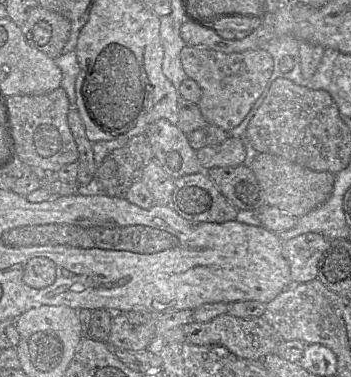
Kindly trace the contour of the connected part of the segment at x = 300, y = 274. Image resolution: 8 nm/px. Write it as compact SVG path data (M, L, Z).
M305 233L283 241L282 253L290 266L293 284L317 279L318 264L329 241L319 233Z

